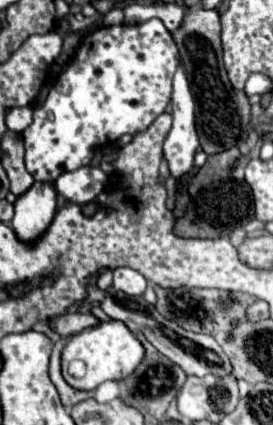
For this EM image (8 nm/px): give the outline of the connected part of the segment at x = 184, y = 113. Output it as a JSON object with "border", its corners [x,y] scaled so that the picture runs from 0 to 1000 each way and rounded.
{"border":[[[656,151],[634,179],[634,226],[626,226],[626,306],[604,325],[597,362],[619,381],[634,419],[663,419],[707,395],[707,367],[729,348],[729,325],[714,311],[714,235],[692,212],[692,188],[678,155]]]}

